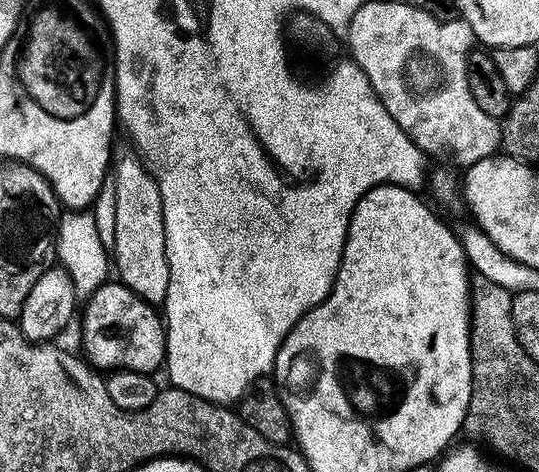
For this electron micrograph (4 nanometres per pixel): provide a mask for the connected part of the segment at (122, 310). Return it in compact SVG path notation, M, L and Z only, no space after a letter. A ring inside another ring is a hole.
M108 280L103 285L97 287L94 292L86 299L87 307L82 307L81 318L83 314L83 350L86 361L90 362L96 370L100 372L110 372L113 370L132 370L133 372L145 372L146 374L154 375L155 369L162 367L167 361L167 327L164 319L161 317L160 311L156 309L152 303L145 301L141 296L137 296L131 289L124 286L118 280Z

